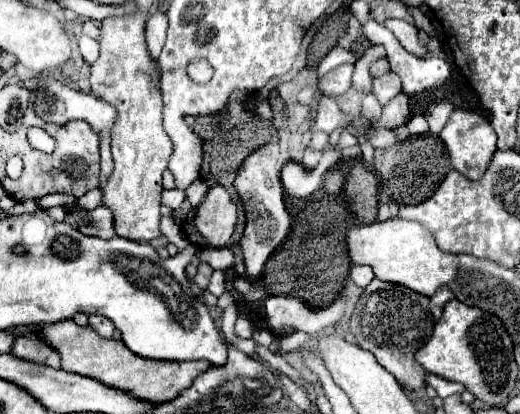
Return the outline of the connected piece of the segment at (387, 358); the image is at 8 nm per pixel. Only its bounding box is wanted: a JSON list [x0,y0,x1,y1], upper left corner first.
[350,278,434,390]

